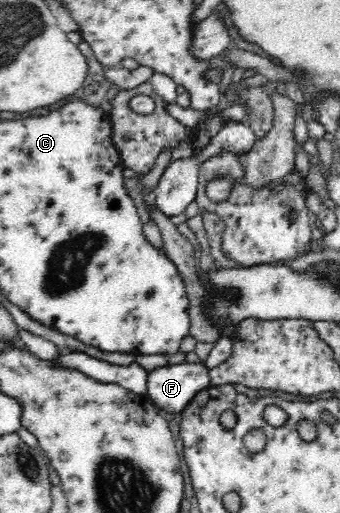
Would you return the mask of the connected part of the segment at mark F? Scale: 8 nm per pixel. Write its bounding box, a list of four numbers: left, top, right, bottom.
[146,363,211,413]

